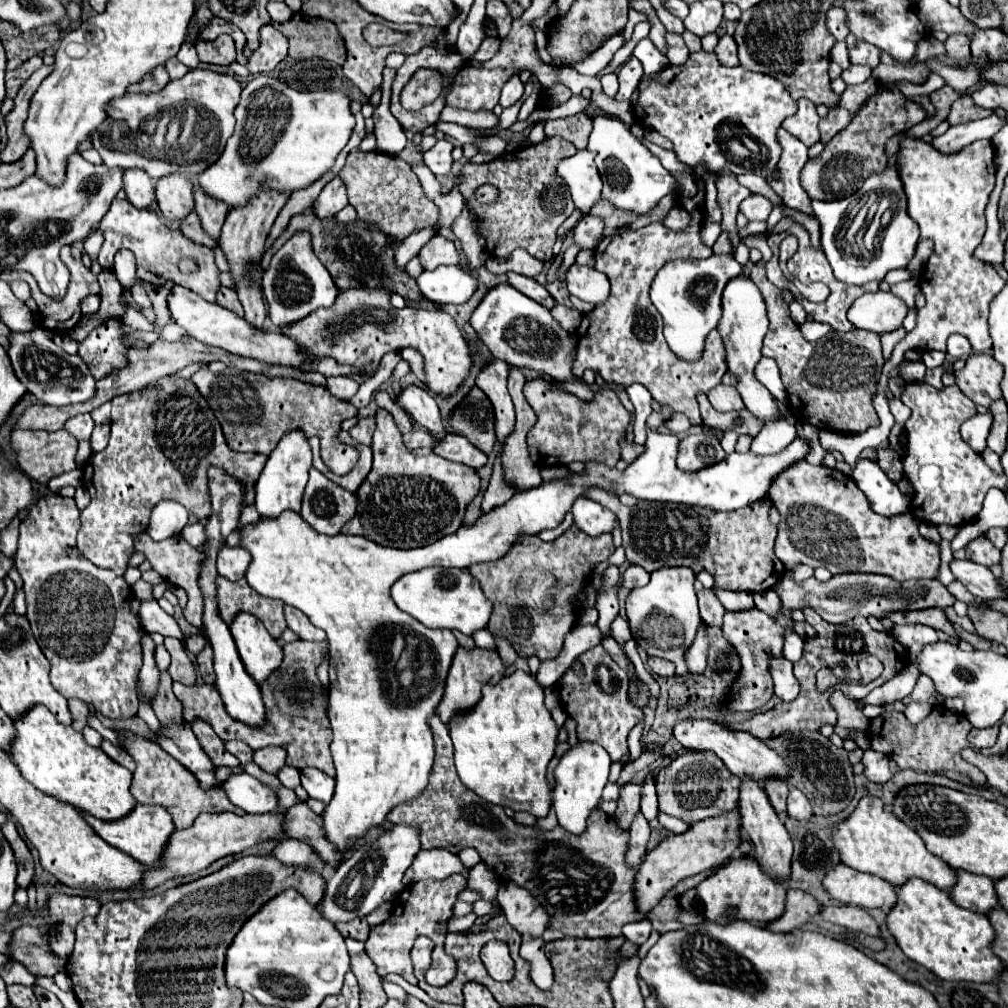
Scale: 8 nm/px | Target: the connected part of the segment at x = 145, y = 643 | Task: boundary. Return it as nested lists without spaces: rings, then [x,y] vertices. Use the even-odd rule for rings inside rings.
[[[144,633],[142,637],[142,669],[140,669],[140,681],[142,681],[142,691],[146,693],[148,699],[152,699],[156,687],[158,687],[158,675],[160,675],[160,669],[156,665],[156,659],[154,659],[154,651],[156,651],[156,645],[152,641],[152,637],[148,633]]]

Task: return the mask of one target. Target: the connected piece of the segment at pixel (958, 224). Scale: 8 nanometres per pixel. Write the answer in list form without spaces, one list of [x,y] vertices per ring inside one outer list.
[[[904,137],[896,163],[908,197],[908,213],[918,223],[920,237],[934,241],[934,253],[920,279],[926,305],[918,311],[914,331],[896,345],[892,363],[904,361],[904,353],[914,347],[920,351],[946,351],[946,341],[954,333],[964,335],[976,353],[990,353],[988,307],[1004,287],[1004,279],[992,265],[978,261],[974,249],[986,233],[984,209],[994,189],[996,175],[994,147],[990,141],[980,139],[960,153],[944,155],[920,139]]]

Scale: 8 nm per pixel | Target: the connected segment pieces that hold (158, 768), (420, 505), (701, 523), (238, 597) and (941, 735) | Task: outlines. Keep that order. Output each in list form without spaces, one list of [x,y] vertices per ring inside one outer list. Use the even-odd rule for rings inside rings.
[[[118,731],[118,737],[120,737],[120,745],[136,761],[137,766],[133,772],[132,789],[130,789],[134,799],[140,805],[162,805],[162,807],[166,807],[172,813],[176,829],[190,827],[200,813],[224,813],[224,811],[232,811],[238,815],[244,813],[242,809],[238,809],[230,803],[230,799],[226,797],[226,793],[222,789],[204,791],[198,785],[196,777],[182,763],[178,763],[172,755],[166,755],[166,751],[162,751],[150,739],[144,739],[132,731]]]
[[[386,409],[376,413],[376,423],[372,437],[374,465],[366,483],[354,493],[358,499],[358,511],[340,533],[362,535],[384,547],[412,549],[430,545],[458,531],[466,507],[480,491],[476,471],[462,463],[446,461],[436,453],[426,457],[412,455],[402,443],[402,433]]]
[[[606,493],[604,505],[608,509],[614,509],[614,515],[618,521],[624,521],[622,525],[622,545],[626,549],[626,559],[634,565],[644,567],[648,573],[662,569],[662,567],[690,567],[694,573],[708,571],[718,589],[726,591],[750,591],[760,593],[766,589],[772,589],[776,581],[784,575],[784,565],[778,563],[774,555],[774,539],[776,539],[776,527],[770,523],[770,507],[774,501],[770,497],[760,499],[758,503],[752,503],[744,509],[738,509],[734,513],[726,511],[710,511],[708,507],[690,507],[690,505],[674,505],[674,503],[658,503],[658,501],[640,501],[634,507],[622,505],[614,495]]]
[[[218,575],[216,583],[218,583],[218,613],[222,615],[222,619],[226,619],[226,625],[230,625],[238,613],[250,613],[264,623],[264,627],[272,637],[280,639],[282,631],[286,629],[282,601],[258,595],[246,583],[246,579],[232,583]]]
[[[934,707],[932,713],[920,723],[920,725],[910,725],[904,717],[904,713],[894,715],[894,719],[874,719],[870,721],[868,735],[870,735],[870,745],[874,751],[884,753],[888,759],[896,761],[900,769],[914,769],[914,771],[958,771],[968,775],[976,783],[986,783],[986,777],[980,769],[970,765],[960,757],[960,749],[970,747],[968,743],[968,733],[970,733],[970,723],[964,715],[950,713],[942,707]]]

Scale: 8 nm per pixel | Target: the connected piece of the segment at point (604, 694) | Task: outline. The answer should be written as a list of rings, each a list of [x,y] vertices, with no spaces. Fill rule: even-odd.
[[[596,645],[594,649],[586,651],[578,657],[580,665],[584,667],[584,675],[578,677],[572,667],[566,669],[562,679],[558,681],[558,695],[562,701],[564,711],[576,721],[578,741],[590,741],[604,747],[612,761],[620,761],[628,755],[628,743],[626,737],[630,729],[644,717],[640,709],[630,705],[628,701],[628,677],[626,671],[622,671],[612,657],[606,653],[602,645]],[[602,679],[602,687],[600,681]]]

